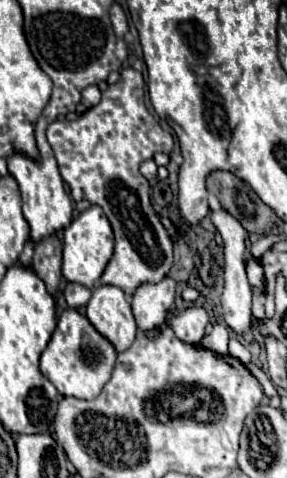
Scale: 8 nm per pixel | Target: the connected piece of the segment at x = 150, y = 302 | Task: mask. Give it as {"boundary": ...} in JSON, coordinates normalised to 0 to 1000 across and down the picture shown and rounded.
{"boundary":[[[571,577],[557,594],[488,594],[453,623],[460,653],[488,690],[516,695],[578,674],[578,657],[613,623],[613,590]]]}

